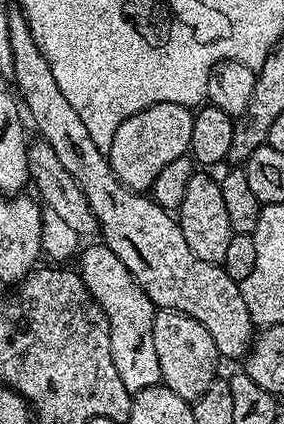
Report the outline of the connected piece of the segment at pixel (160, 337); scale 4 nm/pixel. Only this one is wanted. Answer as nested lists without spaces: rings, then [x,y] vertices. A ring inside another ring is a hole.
[[[155,310],[152,342],[156,345],[156,357],[160,357],[161,386],[172,389],[176,397],[187,401],[198,399],[219,378],[218,346],[216,341],[212,341],[212,333],[208,333],[200,321],[179,311]]]

